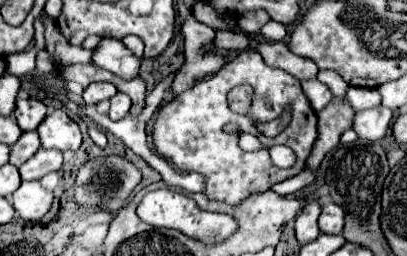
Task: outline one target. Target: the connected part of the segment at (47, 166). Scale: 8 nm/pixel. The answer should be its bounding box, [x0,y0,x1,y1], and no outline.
[18,148,62,180]

